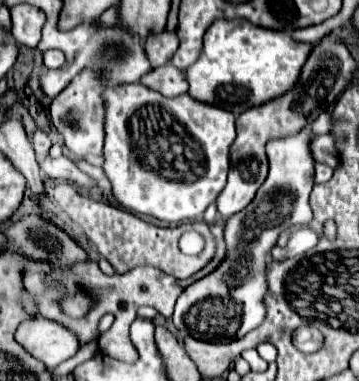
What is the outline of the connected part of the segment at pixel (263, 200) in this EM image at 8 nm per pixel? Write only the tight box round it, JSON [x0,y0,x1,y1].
[173,128,313,342]

